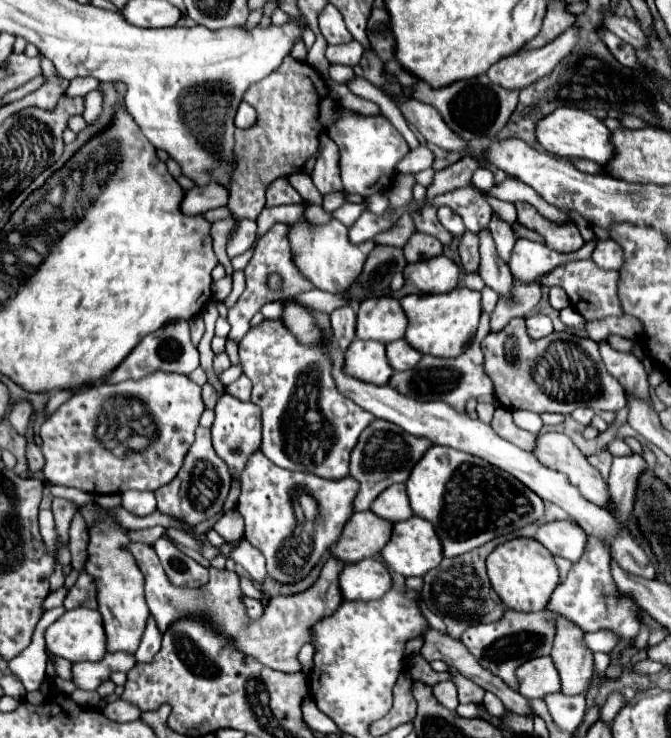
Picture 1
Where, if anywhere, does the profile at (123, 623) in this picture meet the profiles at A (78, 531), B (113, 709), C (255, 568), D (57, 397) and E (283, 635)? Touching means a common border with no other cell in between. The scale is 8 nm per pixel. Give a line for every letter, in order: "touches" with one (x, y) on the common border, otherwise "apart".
A: touches (87, 549)
B: apart
C: apart
D: apart
E: touches (141, 574)

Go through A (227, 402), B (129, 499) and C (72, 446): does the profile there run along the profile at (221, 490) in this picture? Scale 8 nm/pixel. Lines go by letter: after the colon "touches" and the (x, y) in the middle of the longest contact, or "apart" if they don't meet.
A: touches (219, 456)
B: touches (156, 500)
C: touches (182, 462)

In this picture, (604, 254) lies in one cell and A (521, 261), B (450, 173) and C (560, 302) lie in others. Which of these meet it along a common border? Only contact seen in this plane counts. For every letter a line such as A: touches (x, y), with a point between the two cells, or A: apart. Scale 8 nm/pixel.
A: touches (593, 248)
B: apart
C: apart

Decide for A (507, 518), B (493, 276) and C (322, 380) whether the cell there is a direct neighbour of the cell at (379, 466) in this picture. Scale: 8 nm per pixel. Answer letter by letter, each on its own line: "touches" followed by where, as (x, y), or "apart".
A: touches (417, 462)
B: apart
C: touches (355, 445)

